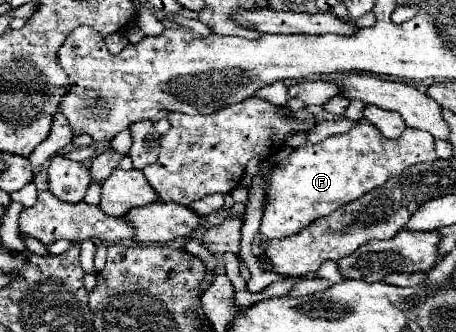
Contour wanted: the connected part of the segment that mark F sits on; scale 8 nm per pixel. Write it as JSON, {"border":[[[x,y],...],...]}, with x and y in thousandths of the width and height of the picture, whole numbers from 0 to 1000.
{"border":[[[805,358],[748,407],[717,413],[700,437],[651,443],[625,485],[616,485],[590,527],[590,569],[581,593],[581,654],[572,708],[586,720],[621,720],[678,684],[691,660],[726,648],[735,630],[787,599],[792,587],[836,563],[849,539],[884,521],[888,503],[950,485],[950,413],[936,395],[893,383],[875,419],[840,413]]]}

